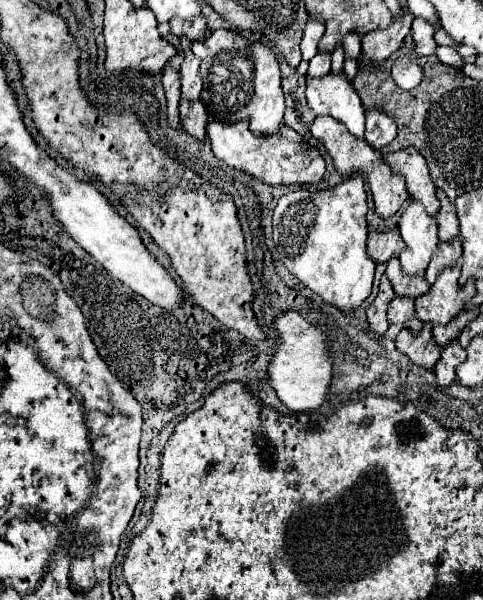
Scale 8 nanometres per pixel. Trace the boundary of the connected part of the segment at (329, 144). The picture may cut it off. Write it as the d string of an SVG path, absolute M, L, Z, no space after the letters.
M317 117L309 131L319 143L323 143L323 147L331 155L339 175L343 175L343 177L351 177L351 175L367 177L371 193L373 193L373 201L375 201L375 213L379 213L381 219L393 217L403 207L403 201L409 199L403 177L393 175L391 169L385 165L383 155L377 149L373 149L371 145L367 145L367 141L359 141L353 135L349 135L349 131L339 121L333 121L331 117Z

